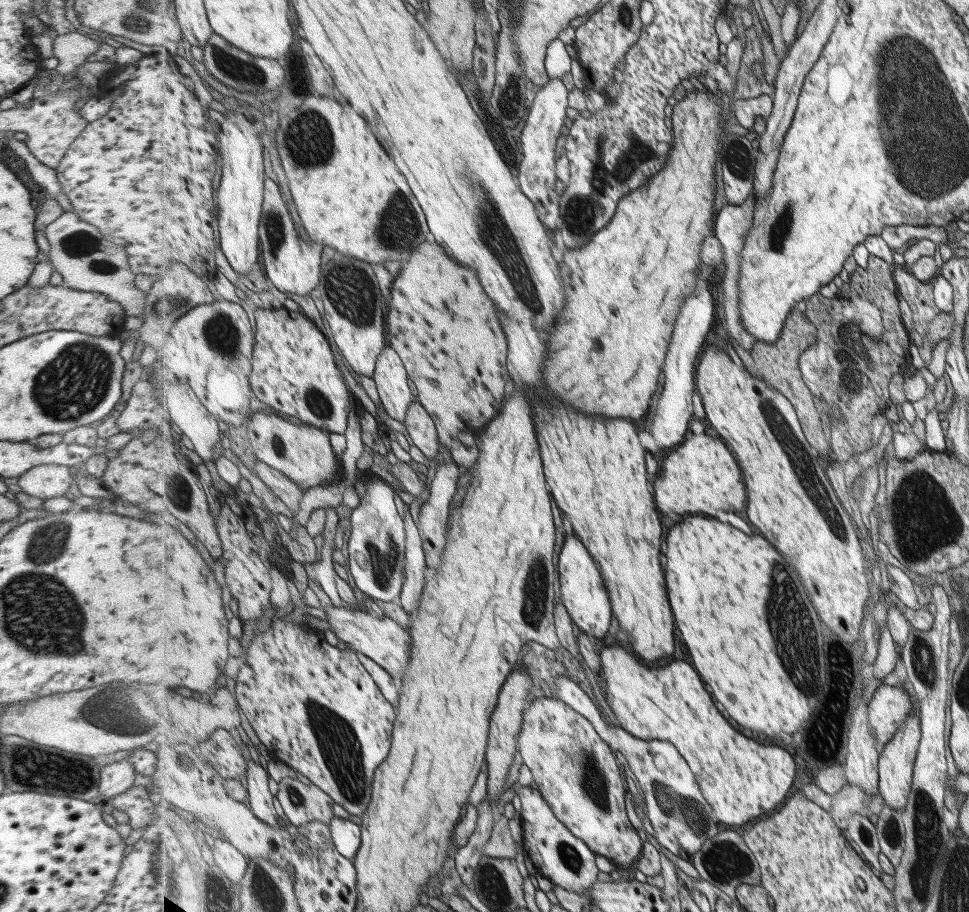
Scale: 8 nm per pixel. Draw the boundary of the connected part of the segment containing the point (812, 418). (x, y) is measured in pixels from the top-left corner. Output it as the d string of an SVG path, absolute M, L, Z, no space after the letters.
M795 308L787 319L784 332L774 343L758 340L752 350L743 350L739 342L733 341L737 348L736 353L749 372L767 382L769 386L775 387L777 391L783 392L795 404L799 418L803 422L803 428L823 428L821 412L815 404L809 385L805 382L804 374L800 372L801 355L817 342L817 338L819 338L819 330L815 328L815 324L805 316L802 309Z

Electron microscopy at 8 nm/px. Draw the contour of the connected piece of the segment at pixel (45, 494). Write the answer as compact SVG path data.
M39 464L17 477L17 486L23 494L47 500L61 497L73 484L69 466Z

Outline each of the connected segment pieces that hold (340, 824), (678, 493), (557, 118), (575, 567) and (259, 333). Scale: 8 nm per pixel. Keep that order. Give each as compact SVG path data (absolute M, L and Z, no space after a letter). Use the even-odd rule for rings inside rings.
M335 816L328 826L331 828L331 836L337 852L354 861L362 844L362 828L351 820Z
M689 434L687 440L683 444L677 445L675 452L669 452L669 456L663 460L661 464L661 472L655 484L656 503L659 504L659 510L663 510L665 514L709 514L715 516L717 512L725 510L743 510L747 506L747 488L743 482L743 472L735 460L735 456L731 454L731 450L725 446L725 442L717 440L720 438L715 434L715 438L711 436L697 436L697 434Z
M550 79L545 87L537 92L534 106L529 112L528 121L523 127L521 134L521 148L524 155L523 160L518 167L518 183L522 188L523 194L528 196L534 203L539 214L540 220L547 228L561 228L561 206L559 206L559 194L557 194L557 186L560 190L560 181L557 178L557 149L561 146L562 137L566 133L565 120L567 118L567 108L569 108L569 89L561 79Z
M567 536L559 556L559 576L561 602L567 608L571 620L577 628L587 635L603 638L607 636L611 622L613 622L614 605L610 592L606 589L606 581L603 580L602 569L589 554L583 541L577 536Z
M285 308L257 310L254 314L256 343L250 381L255 396L275 411L297 417L328 433L344 435L348 429L351 394L322 329L301 312L289 312Z

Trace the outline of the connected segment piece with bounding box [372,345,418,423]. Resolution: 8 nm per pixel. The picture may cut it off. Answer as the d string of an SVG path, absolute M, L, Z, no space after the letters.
M386 346L379 354L372 379L377 384L381 403L389 416L402 423L406 422L410 406L418 399L418 396L413 396L411 392L410 378L411 375L402 357L395 348Z

